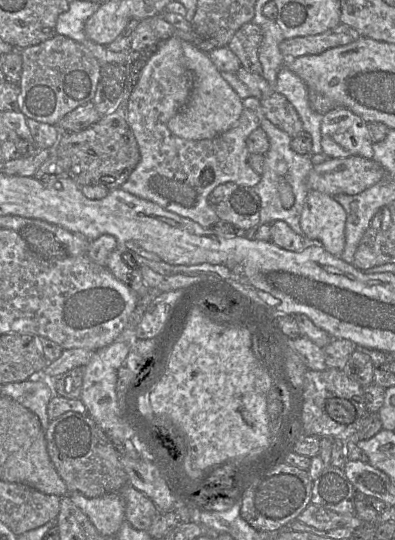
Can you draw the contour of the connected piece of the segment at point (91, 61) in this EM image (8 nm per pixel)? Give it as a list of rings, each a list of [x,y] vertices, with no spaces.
[[[56,34],[44,42],[22,49],[20,53],[19,110],[27,119],[57,125],[68,113],[93,100],[102,78],[101,65],[82,44]]]

